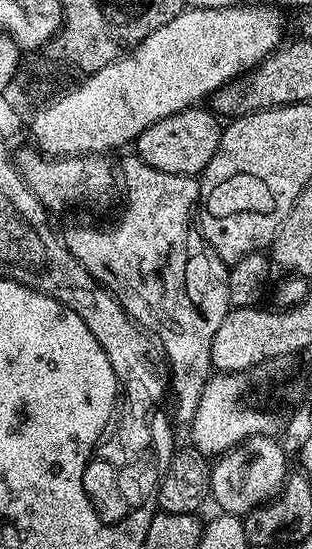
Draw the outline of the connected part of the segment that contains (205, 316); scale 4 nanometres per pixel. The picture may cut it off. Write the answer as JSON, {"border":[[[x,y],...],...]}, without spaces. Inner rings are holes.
{"border":[[[130,153],[122,159],[120,187],[126,190],[126,204],[114,228],[106,232],[97,231],[94,227],[70,227],[66,231],[64,245],[72,258],[80,261],[86,272],[114,296],[127,317],[134,320],[143,332],[158,338],[170,362],[168,387],[174,390],[173,418],[178,418],[182,425],[188,425],[194,420],[196,405],[200,405],[200,393],[212,374],[212,337],[216,337],[216,329],[220,329],[224,317],[232,309],[228,297],[230,273],[227,264],[207,245],[196,226],[200,183],[195,176],[160,173],[160,169],[152,169],[152,165],[139,159],[137,154]]]}

